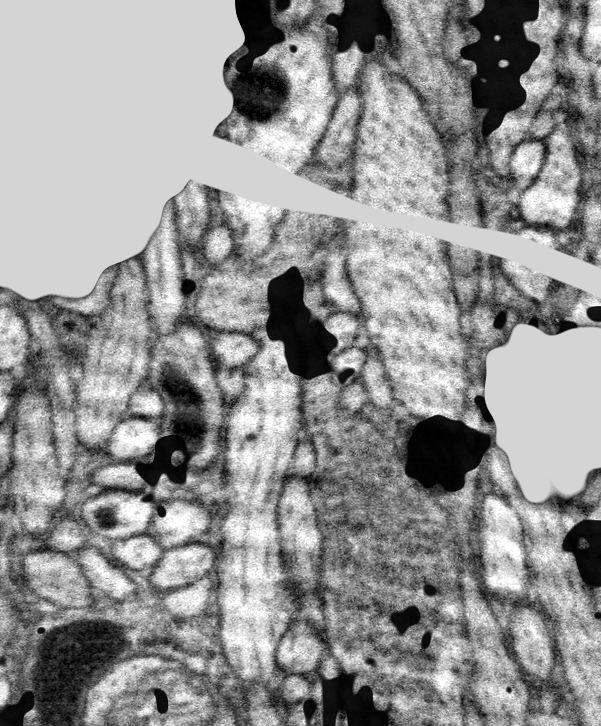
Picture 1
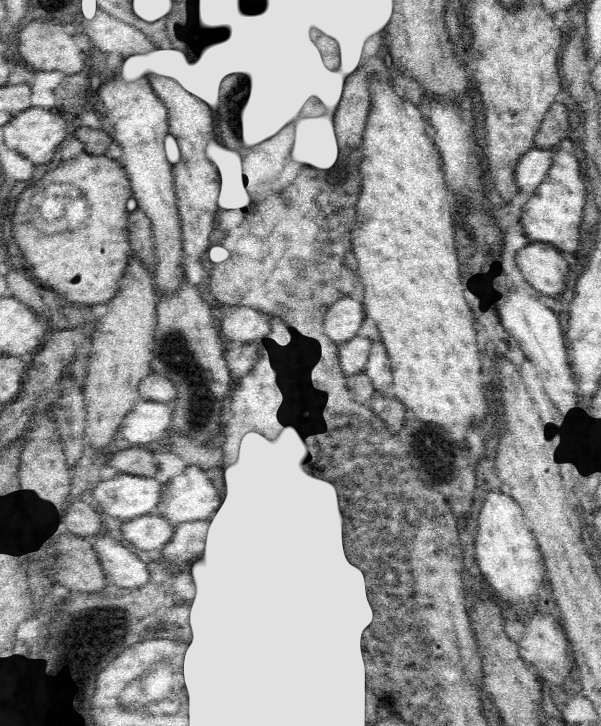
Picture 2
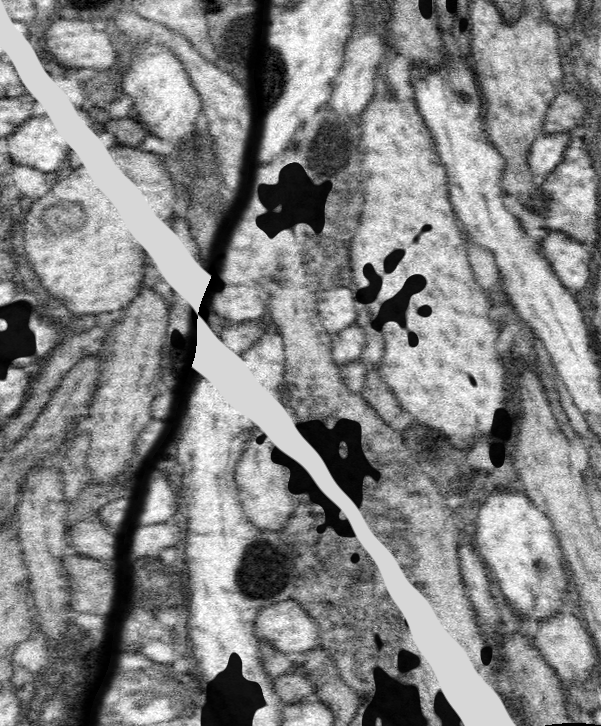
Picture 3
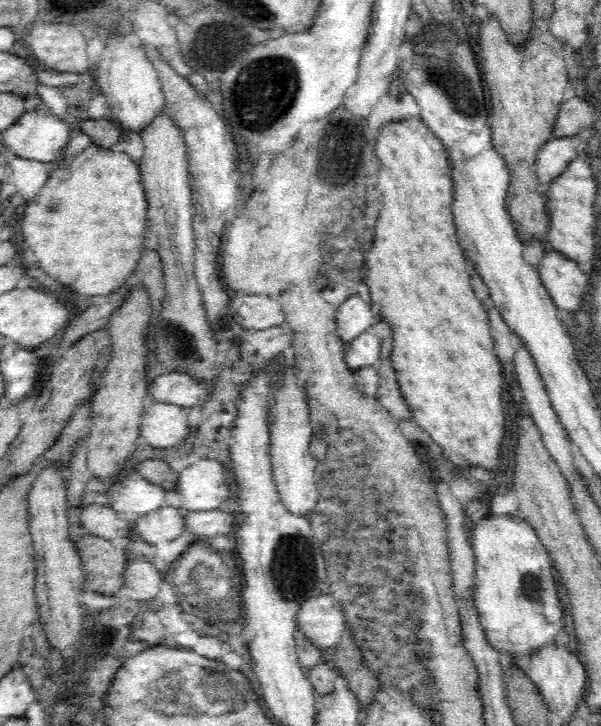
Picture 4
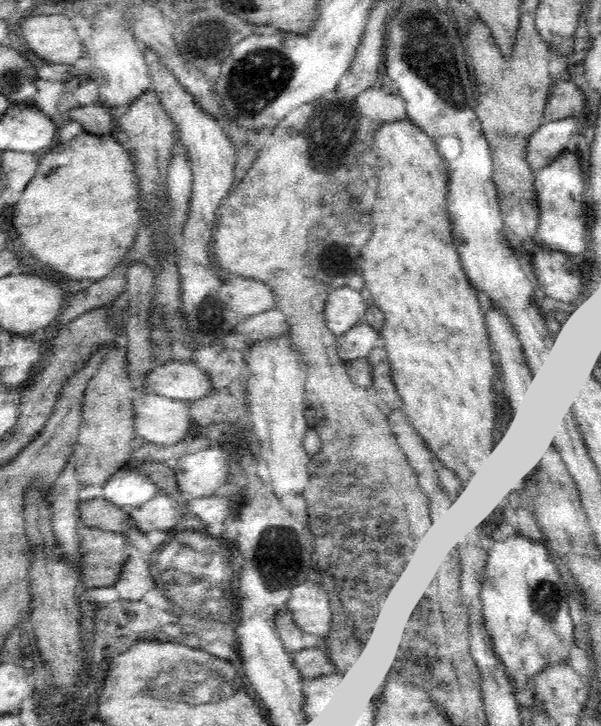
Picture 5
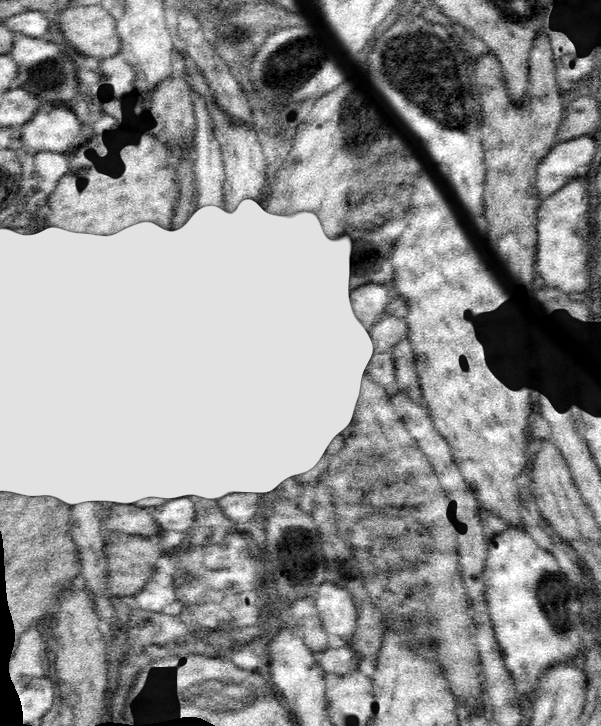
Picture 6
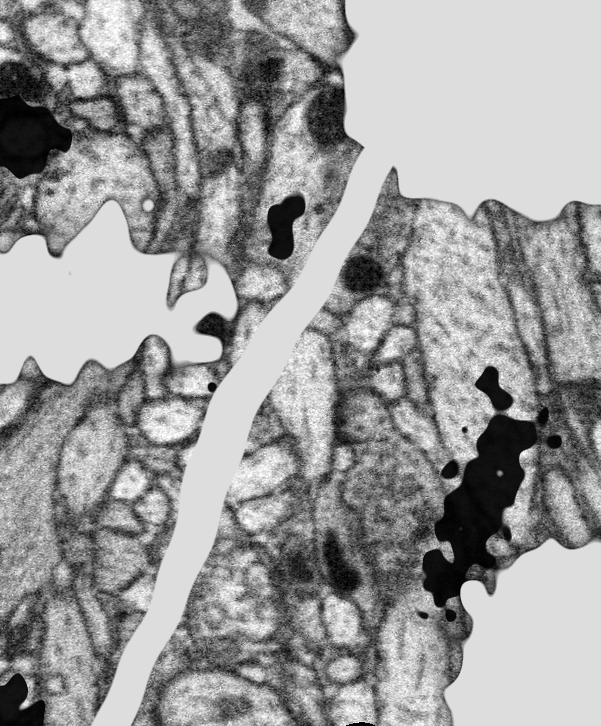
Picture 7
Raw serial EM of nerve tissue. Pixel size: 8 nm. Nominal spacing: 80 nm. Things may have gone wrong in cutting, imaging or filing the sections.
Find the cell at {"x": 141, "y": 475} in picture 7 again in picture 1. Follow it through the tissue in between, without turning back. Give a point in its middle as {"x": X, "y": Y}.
{"x": 120, "y": 515}

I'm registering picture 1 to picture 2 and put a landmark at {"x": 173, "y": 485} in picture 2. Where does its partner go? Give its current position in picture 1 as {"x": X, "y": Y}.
{"x": 168, "y": 503}

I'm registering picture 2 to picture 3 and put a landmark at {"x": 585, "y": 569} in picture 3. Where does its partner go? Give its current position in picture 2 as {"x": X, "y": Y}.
{"x": 571, "y": 585}

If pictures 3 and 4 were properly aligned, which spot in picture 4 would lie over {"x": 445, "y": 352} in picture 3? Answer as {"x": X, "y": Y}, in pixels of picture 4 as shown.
{"x": 444, "y": 362}

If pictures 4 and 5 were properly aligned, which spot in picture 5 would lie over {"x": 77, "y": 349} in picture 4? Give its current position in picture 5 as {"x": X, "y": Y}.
{"x": 64, "y": 340}

